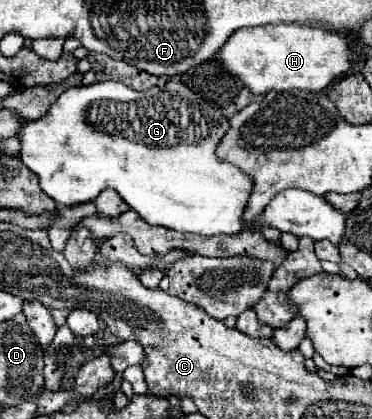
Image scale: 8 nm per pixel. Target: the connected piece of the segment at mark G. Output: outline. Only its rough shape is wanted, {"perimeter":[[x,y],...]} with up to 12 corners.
{"perimeter":[[243,83],[71,87],[23,123],[59,205],[113,187],[149,225],[275,227],[339,245],[305,189],[245,219],[253,177],[217,157]]}

